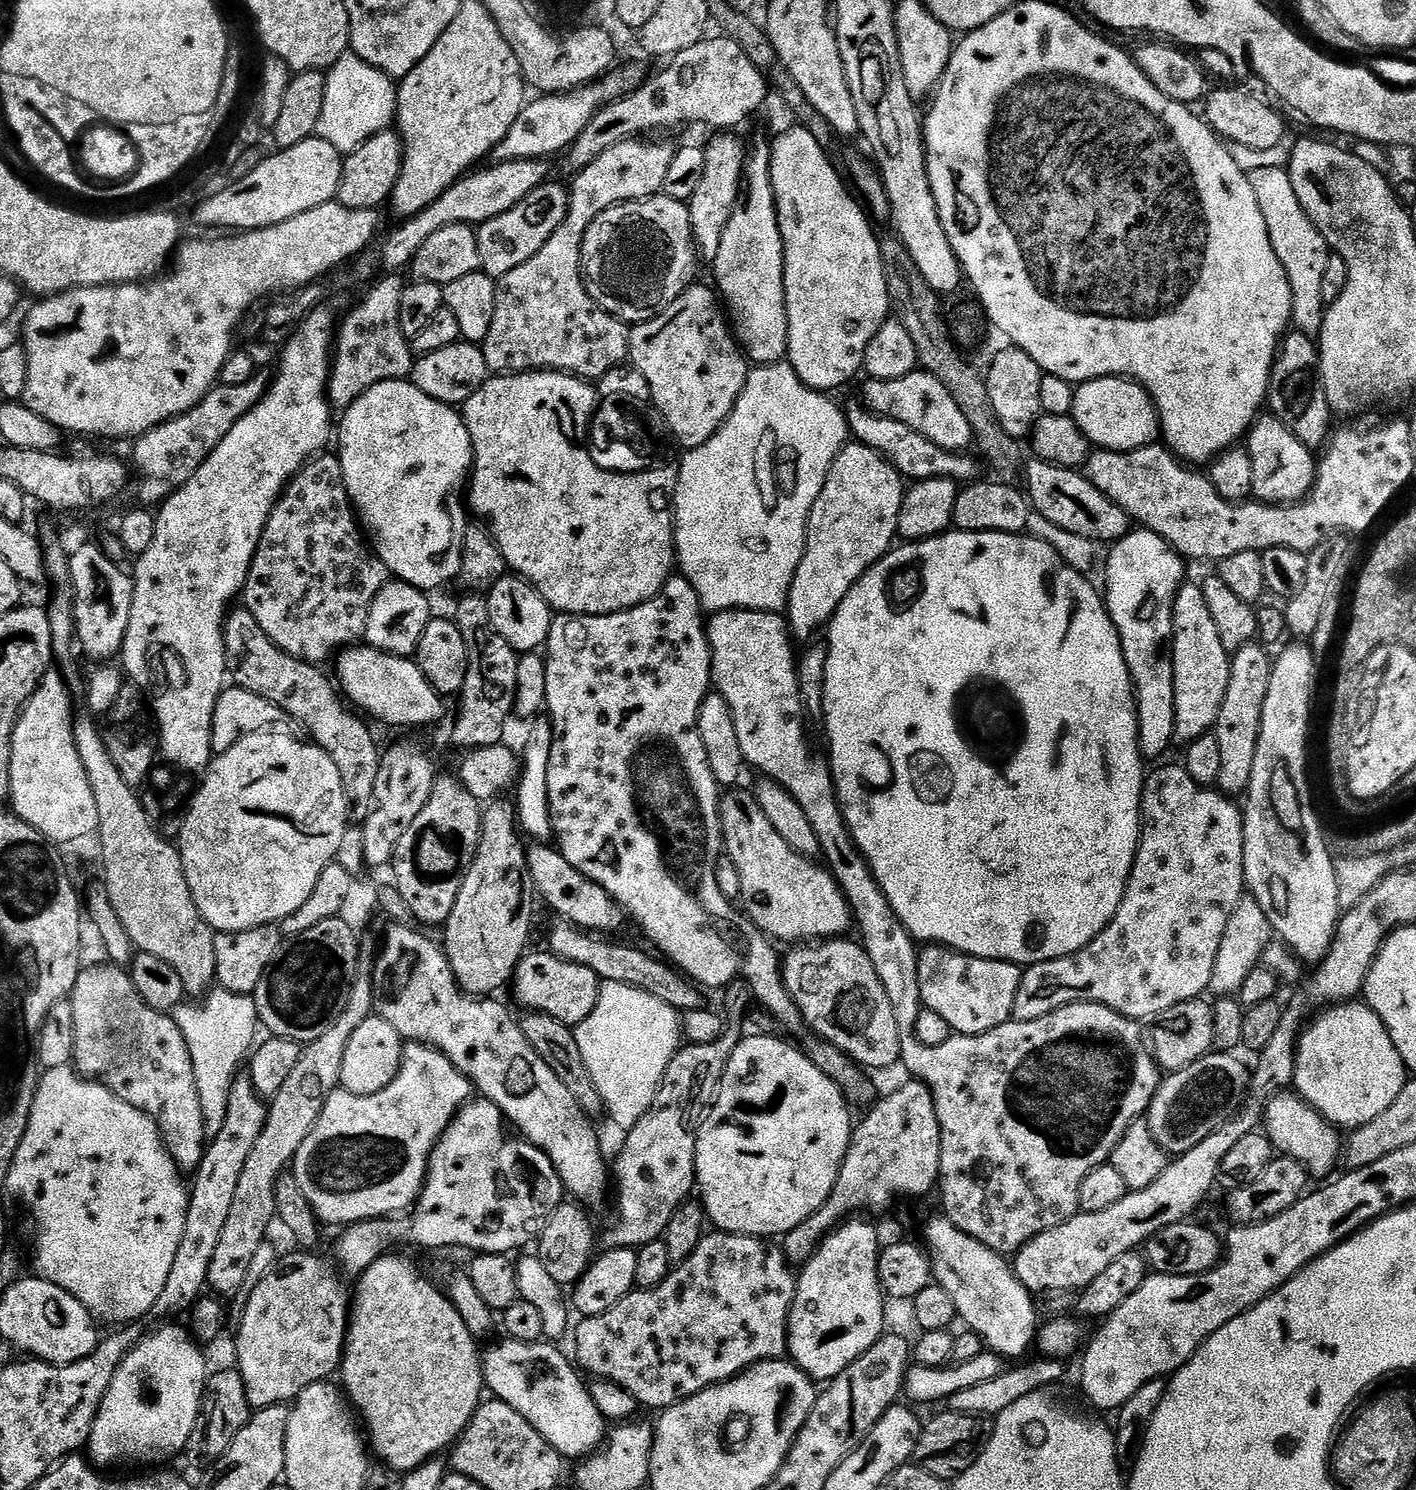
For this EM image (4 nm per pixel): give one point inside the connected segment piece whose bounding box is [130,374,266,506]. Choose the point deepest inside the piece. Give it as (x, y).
(167, 457)

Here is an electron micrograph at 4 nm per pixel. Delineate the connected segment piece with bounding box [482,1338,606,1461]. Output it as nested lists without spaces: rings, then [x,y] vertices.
[[[507,1338],[501,1340],[501,1344],[494,1345],[482,1356],[487,1391],[495,1399],[506,1402],[506,1406],[514,1406],[561,1456],[569,1461],[591,1456],[605,1443],[606,1421],[598,1406],[594,1406],[589,1385],[577,1365],[569,1357],[568,1361],[552,1342],[527,1344]]]

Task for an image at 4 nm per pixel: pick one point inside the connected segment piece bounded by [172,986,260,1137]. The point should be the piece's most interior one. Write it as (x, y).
(219, 1032)

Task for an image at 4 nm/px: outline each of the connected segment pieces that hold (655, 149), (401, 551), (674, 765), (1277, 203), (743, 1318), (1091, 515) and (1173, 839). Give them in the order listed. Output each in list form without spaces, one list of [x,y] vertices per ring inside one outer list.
[[[637,138],[618,142],[602,150],[602,154],[598,154],[598,158],[590,162],[590,166],[575,173],[568,188],[568,213],[566,218],[562,218],[562,226],[558,226],[558,230],[550,234],[546,246],[542,246],[542,250],[538,250],[534,258],[526,258],[522,266],[514,266],[510,274],[499,277],[496,285],[498,302],[494,306],[494,326],[490,326],[490,334],[486,334],[482,345],[489,373],[515,374],[533,370],[555,370],[596,382],[629,359],[629,325],[602,310],[602,306],[598,306],[586,290],[582,270],[582,242],[586,238],[590,222],[594,222],[598,214],[626,202],[648,200],[663,193],[666,173],[670,171],[670,162],[674,162],[677,145],[655,144],[652,140],[655,139]]]
[[[411,379],[407,380],[387,380],[378,382],[378,386],[370,386],[362,398],[358,398],[353,404],[343,409],[341,418],[338,420],[338,444],[340,440],[340,465],[342,474],[346,478],[346,490],[348,497],[352,499],[352,506],[356,509],[356,515],[363,531],[366,533],[366,539],[376,557],[382,562],[386,562],[389,573],[395,579],[402,581],[421,590],[433,590],[440,588],[443,584],[448,584],[451,580],[455,581],[460,574],[462,566],[462,546],[464,545],[464,535],[470,523],[469,513],[466,511],[466,504],[460,501],[460,491],[465,491],[466,481],[469,479],[472,470],[472,439],[468,433],[468,427],[464,424],[463,415],[453,405],[443,404],[430,394],[422,394],[418,386],[414,386]]]
[[[673,574],[668,577],[666,586],[662,586],[662,590],[654,598],[650,598],[646,602],[642,602],[633,608],[627,608],[621,612],[614,614],[606,614],[605,616],[573,616],[571,614],[556,614],[552,617],[552,625],[550,626],[550,634],[548,635],[548,643],[546,645],[546,659],[544,662],[546,666],[546,702],[544,703],[546,709],[547,719],[552,721],[552,729],[554,730],[554,746],[550,750],[550,770],[546,774],[546,786],[550,786],[550,818],[552,819],[552,830],[554,833],[555,843],[558,845],[558,850],[566,858],[566,862],[570,862],[570,866],[574,866],[578,870],[582,870],[582,874],[586,874],[588,880],[593,880],[598,886],[602,886],[614,899],[619,902],[621,908],[625,913],[637,924],[638,927],[644,931],[644,936],[653,944],[651,947],[663,959],[671,962],[683,975],[687,976],[689,980],[695,982],[697,985],[708,988],[721,988],[727,989],[732,981],[742,979],[750,982],[752,987],[752,994],[757,1005],[761,1004],[763,1011],[771,1016],[777,1025],[781,1024],[788,1032],[796,1032],[799,1028],[805,1027],[804,1019],[800,1016],[800,1011],[795,1002],[790,998],[790,994],[786,990],[786,986],[782,982],[782,956],[781,953],[776,953],[771,948],[773,945],[770,943],[769,937],[765,936],[747,915],[733,901],[726,898],[726,894],[722,894],[722,890],[718,890],[718,878],[716,877],[716,864],[720,861],[722,849],[724,846],[724,835],[720,829],[720,798],[722,795],[721,785],[717,784],[714,778],[714,770],[710,770],[710,762],[706,758],[706,746],[702,746],[702,734],[698,734],[698,710],[702,706],[702,702],[708,695],[710,689],[713,687],[712,683],[712,651],[708,645],[708,629],[706,627],[706,613],[704,607],[700,604],[698,594],[694,590],[694,586],[690,586],[690,582],[682,575]]]
[[[1287,168],[1254,170],[1248,173],[1248,181],[1254,189],[1258,210],[1262,210],[1262,218],[1266,218],[1270,246],[1274,246],[1274,254],[1278,254],[1278,262],[1282,262],[1282,270],[1286,270],[1286,278],[1290,282],[1295,331],[1313,338],[1319,337],[1326,311],[1322,298],[1322,273],[1326,270],[1330,255],[1326,238],[1322,238],[1314,222],[1310,222],[1306,210],[1302,210],[1302,202],[1298,202],[1298,194],[1294,194]]]
[[[709,1231],[702,1238],[702,1242],[698,1242],[698,1250],[694,1250],[694,1254],[690,1254],[688,1261],[673,1267],[671,1274],[666,1278],[666,1282],[662,1282],[656,1288],[633,1290],[629,1296],[622,1298],[622,1302],[610,1306],[610,1310],[606,1310],[606,1314],[583,1317],[579,1321],[581,1324],[577,1328],[575,1325],[574,1328],[574,1336],[576,1332],[575,1363],[589,1377],[609,1380],[618,1386],[622,1386],[622,1390],[630,1390],[630,1394],[634,1394],[634,1398],[645,1409],[663,1410],[690,1398],[694,1394],[698,1394],[702,1390],[706,1390],[710,1386],[725,1384],[728,1380],[741,1376],[743,1372],[752,1368],[755,1364],[762,1363],[763,1360],[781,1359],[788,1350],[788,1319],[790,1318],[792,1303],[796,1297],[798,1276],[793,1265],[788,1263],[788,1257],[779,1247],[767,1248],[764,1244],[767,1243],[759,1236],[738,1236],[734,1232]]]
[[[1032,458],[1023,469],[1022,484],[1026,489],[1029,505],[1034,511],[1042,514],[1042,518],[1050,518],[1054,526],[1070,530],[1070,534],[1082,534],[1082,538],[1097,542],[1115,542],[1129,535],[1131,528],[1128,527],[1133,527],[1134,521],[1126,514],[1126,510],[1110,502],[1110,498],[1106,498],[1106,494],[1102,494],[1102,490],[1098,490],[1098,486],[1091,484],[1088,477],[1077,469],[1059,468]]]
[[[1176,766],[1147,773],[1140,815],[1140,845],[1118,914],[1075,956],[1027,965],[1018,998],[1014,998],[1012,1020],[1037,1020],[1071,1004],[1101,1004],[1128,1020],[1145,1022],[1160,1017],[1178,1002],[1201,999],[1209,991],[1227,922],[1246,892],[1241,805],[1215,787],[1194,782],[1183,766]]]

